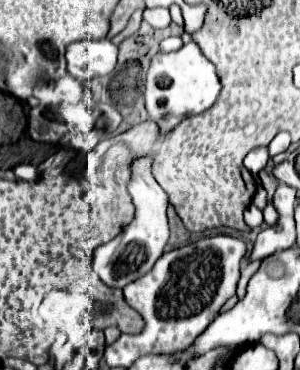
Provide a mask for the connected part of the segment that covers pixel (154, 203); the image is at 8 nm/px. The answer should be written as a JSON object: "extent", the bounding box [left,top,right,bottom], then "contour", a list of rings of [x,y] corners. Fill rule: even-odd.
{"extent":[92,157,170,289],"contour":[[[148,157],[136,159],[132,163],[132,181],[128,183],[128,191],[130,191],[134,207],[136,207],[136,215],[134,215],[132,223],[114,241],[108,241],[108,243],[96,247],[96,251],[94,251],[94,257],[92,257],[94,271],[98,273],[102,283],[108,287],[122,289],[128,283],[136,281],[138,277],[142,277],[144,273],[148,273],[152,269],[152,265],[156,263],[156,259],[164,253],[164,247],[168,243],[168,235],[170,235],[168,219],[166,219],[168,197],[162,191],[162,187],[156,183],[156,179],[152,177],[150,163],[152,163],[152,159],[148,159]]]}

